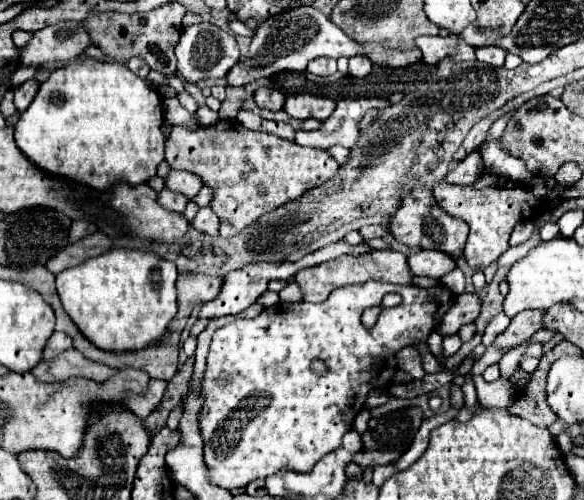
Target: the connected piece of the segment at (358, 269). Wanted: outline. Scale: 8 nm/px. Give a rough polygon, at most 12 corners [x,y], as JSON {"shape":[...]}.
{"shape":[[399,251],[341,255],[299,271],[303,301],[321,303],[337,287],[365,281],[407,285]]}

